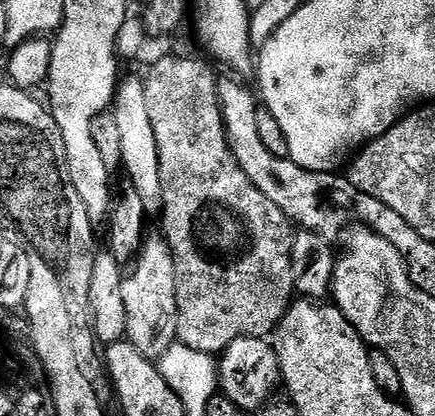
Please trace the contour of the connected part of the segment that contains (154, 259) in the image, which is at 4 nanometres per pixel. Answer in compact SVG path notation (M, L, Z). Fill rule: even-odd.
M148 235L137 260L137 269L126 277L123 299L126 310L126 339L147 359L158 361L176 343L178 302L176 300L176 264L170 242L164 235Z

